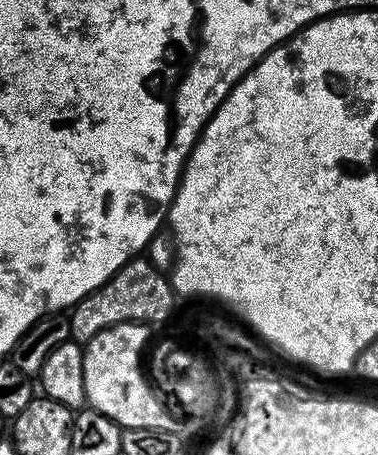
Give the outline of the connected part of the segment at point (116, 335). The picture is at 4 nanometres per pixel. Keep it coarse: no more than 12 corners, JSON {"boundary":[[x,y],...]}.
{"boundary":[[145,323],[84,346],[85,396],[122,429],[158,428]]}

